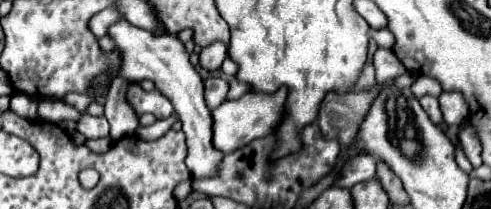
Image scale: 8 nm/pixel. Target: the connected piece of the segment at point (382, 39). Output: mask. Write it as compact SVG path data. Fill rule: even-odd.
M390 29L372 31L372 39L378 43L378 47L386 47L386 49L390 49L390 47L392 47L392 41L394 41L394 37L392 37Z

